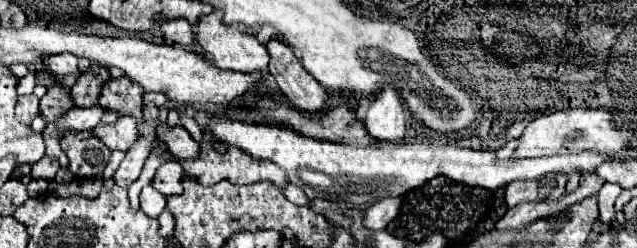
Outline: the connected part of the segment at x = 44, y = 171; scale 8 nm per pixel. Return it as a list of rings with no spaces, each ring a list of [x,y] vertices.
[[[43,156],[37,164],[33,164],[33,168],[31,168],[31,178],[33,178],[33,180],[39,180],[39,178],[43,178],[43,180],[53,180],[59,168],[61,168],[61,166],[59,166],[59,162],[57,162],[55,158]]]

